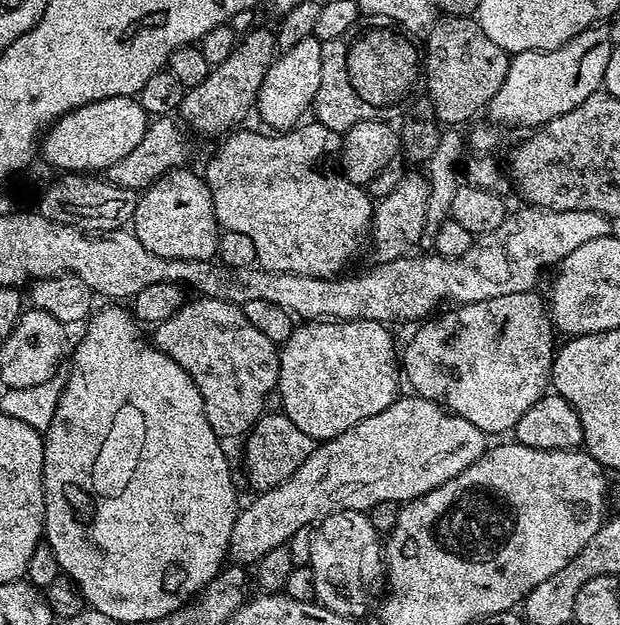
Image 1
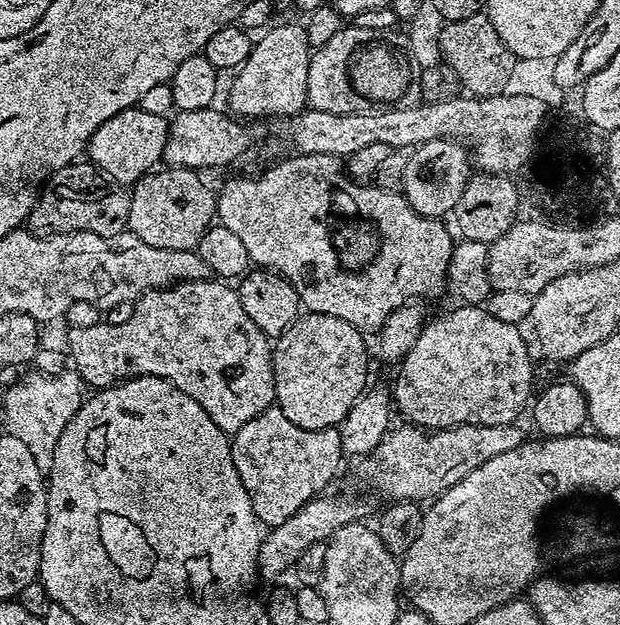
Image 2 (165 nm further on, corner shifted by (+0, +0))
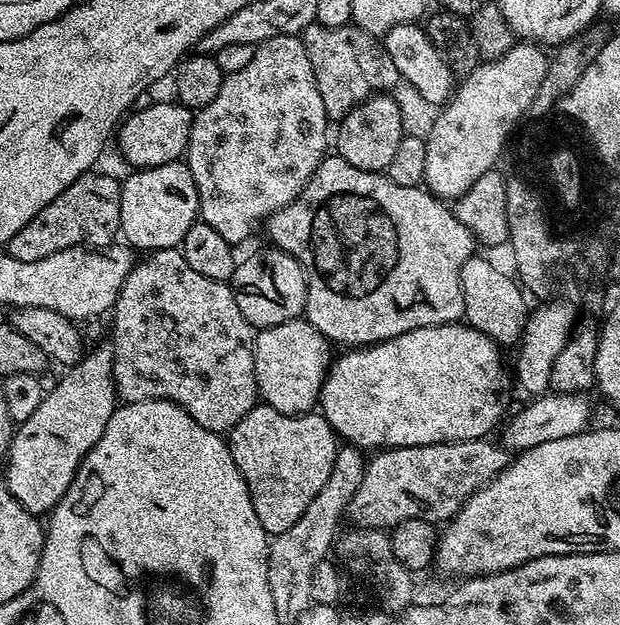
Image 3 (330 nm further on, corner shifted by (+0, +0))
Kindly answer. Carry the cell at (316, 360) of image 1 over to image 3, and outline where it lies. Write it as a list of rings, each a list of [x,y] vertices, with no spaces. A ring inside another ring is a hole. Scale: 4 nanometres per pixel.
[[[306,318],[259,329],[252,345],[259,399],[282,414],[299,416],[313,411],[320,398],[320,387],[328,377],[328,348],[330,341]]]

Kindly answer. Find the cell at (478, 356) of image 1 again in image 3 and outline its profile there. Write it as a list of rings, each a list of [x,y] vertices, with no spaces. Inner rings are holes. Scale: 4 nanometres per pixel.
[[[466,322],[410,330],[389,340],[381,340],[379,344],[345,352],[348,352],[345,356],[331,361],[328,377],[320,387],[318,408],[340,440],[360,450],[482,440],[496,423],[499,425],[505,419],[509,411],[510,372],[504,369],[501,345]]]

